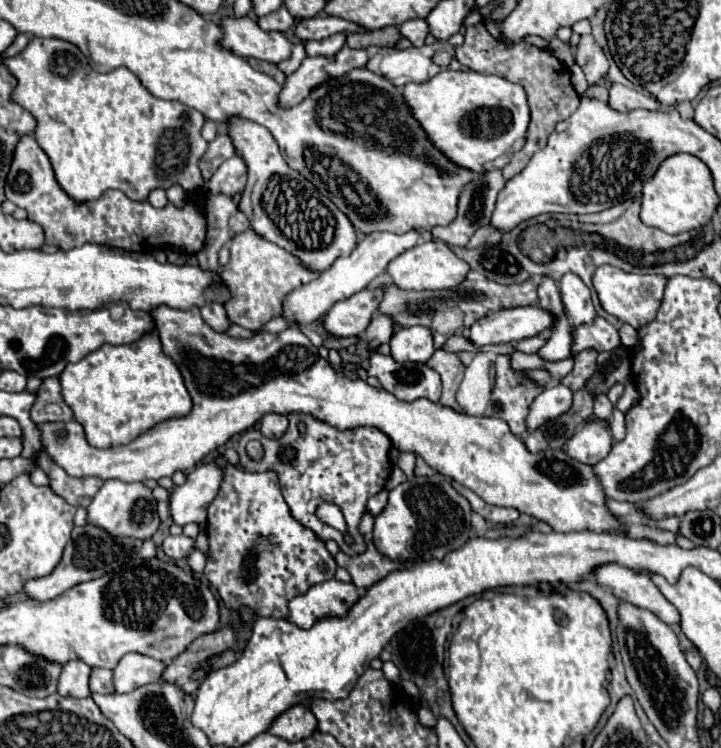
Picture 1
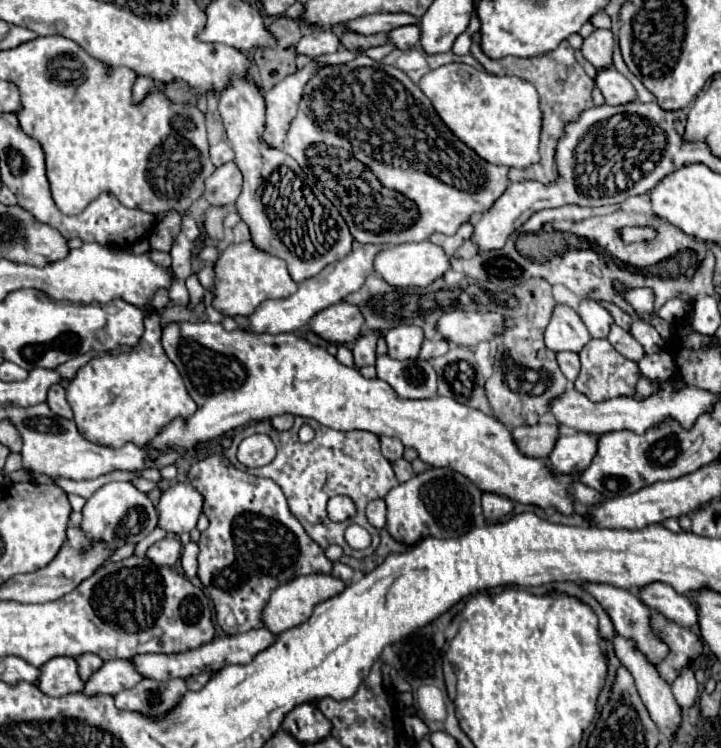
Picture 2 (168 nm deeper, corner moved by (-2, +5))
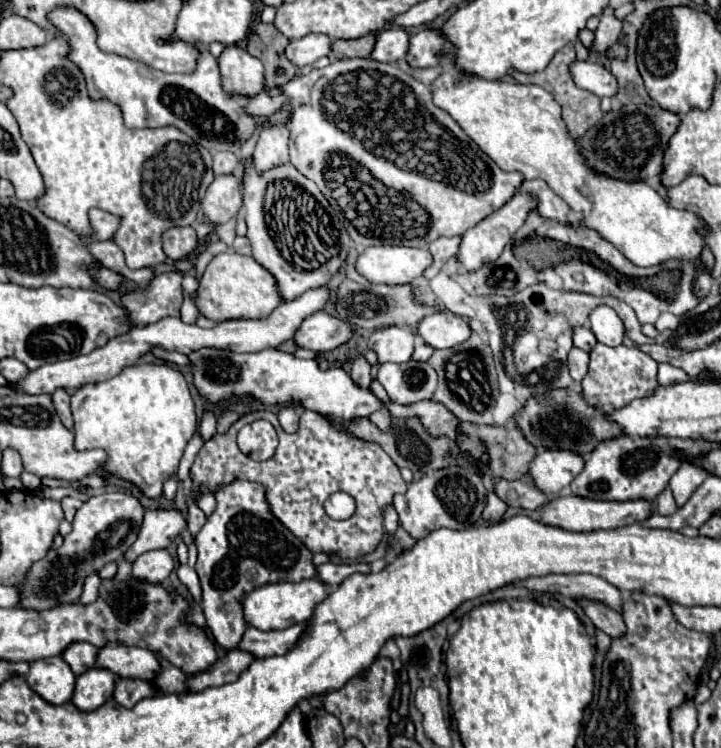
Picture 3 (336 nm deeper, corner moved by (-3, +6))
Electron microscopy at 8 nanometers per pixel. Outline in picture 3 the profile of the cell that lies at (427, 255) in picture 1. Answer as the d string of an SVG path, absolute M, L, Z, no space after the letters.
M373 246L357 258L357 272L369 282L411 284L433 264L427 248Z

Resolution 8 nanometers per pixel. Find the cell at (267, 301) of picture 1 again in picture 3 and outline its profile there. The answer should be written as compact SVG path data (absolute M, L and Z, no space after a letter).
M231 250L217 254L209 262L205 274L199 280L197 292L197 308L215 322L231 318L263 318L283 302L273 274L267 268L263 268L253 256L241 256Z

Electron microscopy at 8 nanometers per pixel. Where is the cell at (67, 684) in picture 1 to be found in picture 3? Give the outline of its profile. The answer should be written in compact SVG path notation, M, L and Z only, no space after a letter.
M61 656L43 658L31 664L25 674L27 684L51 704L63 704L73 698L75 674Z

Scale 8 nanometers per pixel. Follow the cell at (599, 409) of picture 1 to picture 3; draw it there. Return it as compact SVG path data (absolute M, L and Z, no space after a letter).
M597 342L589 356L591 356L589 372L583 378L581 386L583 386L583 398L593 408L599 408L603 412L617 410L635 398L651 394L651 390L655 390L657 386L657 362L647 354L643 354L641 350L637 350L635 346L627 344L605 346Z

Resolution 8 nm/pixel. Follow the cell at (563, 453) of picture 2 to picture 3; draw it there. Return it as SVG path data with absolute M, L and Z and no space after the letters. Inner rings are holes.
M541 448L533 458L529 472L535 480L535 486L545 494L557 494L567 488L573 478L583 470L585 458L571 450L549 450ZM571 474L571 478L569 478Z

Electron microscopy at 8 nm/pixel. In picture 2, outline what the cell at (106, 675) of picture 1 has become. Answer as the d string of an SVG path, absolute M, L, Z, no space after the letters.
M86 653L86 655L76 657L76 663L78 663L78 675L82 681L86 681L96 669L102 667L102 659L94 653Z

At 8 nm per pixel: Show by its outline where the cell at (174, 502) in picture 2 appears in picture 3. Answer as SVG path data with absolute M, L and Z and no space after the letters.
M149 508L145 512L145 520L143 520L139 538L137 538L135 546L131 546L131 550L127 550L125 558L133 562L143 552L167 548L175 536L185 536L185 534L189 534L189 530L187 530L187 518L181 510Z

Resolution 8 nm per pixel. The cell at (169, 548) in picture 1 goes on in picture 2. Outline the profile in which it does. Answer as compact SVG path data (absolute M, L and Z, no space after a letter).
M164 537L146 551L146 557L152 563L158 563L158 567L174 567L180 559L180 549L180 541L176 541L174 537Z

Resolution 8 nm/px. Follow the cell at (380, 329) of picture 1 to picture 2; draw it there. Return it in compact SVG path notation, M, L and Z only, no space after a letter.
M362 335L354 349L352 349L352 355L354 355L354 367L360 369L360 367L366 367L366 365L374 365L376 361L376 341L378 341L378 335Z

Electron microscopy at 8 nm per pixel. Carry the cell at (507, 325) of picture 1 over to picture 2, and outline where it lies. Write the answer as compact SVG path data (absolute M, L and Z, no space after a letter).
M448 311L436 321L436 331L450 343L474 347L480 341L496 337L504 329L504 317L498 313Z

